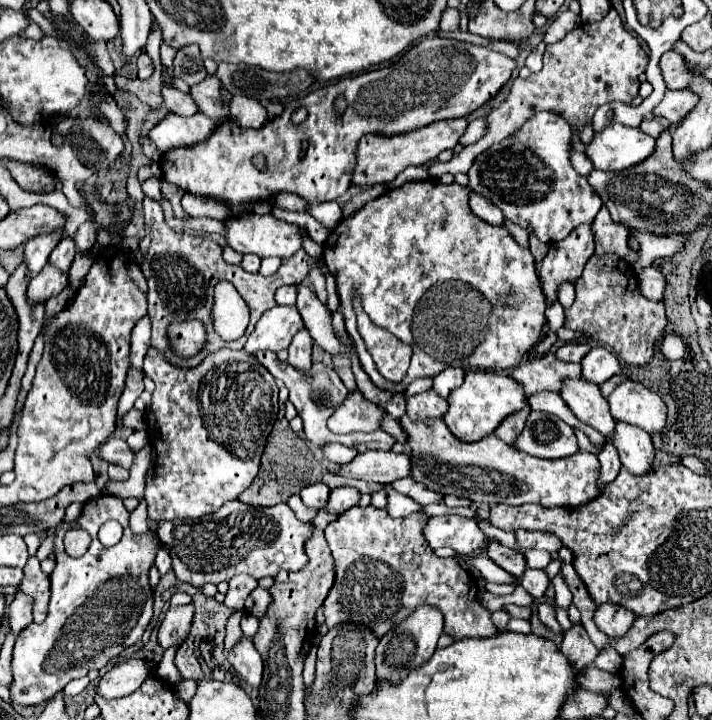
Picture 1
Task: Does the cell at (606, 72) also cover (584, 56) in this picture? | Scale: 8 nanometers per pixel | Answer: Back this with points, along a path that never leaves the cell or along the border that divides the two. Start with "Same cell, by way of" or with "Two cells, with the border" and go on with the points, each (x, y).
Same cell, by way of (595, 63)

